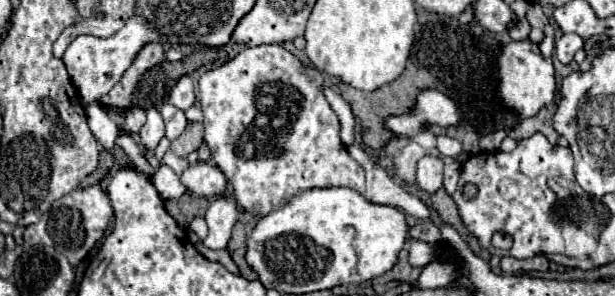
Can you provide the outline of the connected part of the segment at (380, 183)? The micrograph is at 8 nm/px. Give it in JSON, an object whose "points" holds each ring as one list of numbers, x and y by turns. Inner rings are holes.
{"points":[[351,144,351,146,347,146,347,152,367,172,367,192,365,192,365,198,369,202,401,208,403,212,407,212,407,214,411,214,415,218,421,218,421,220,427,220,431,216,429,208,417,196,409,194,403,186,399,186,393,178,389,178,389,174,383,168,379,168,367,156,367,152,361,146]]}

